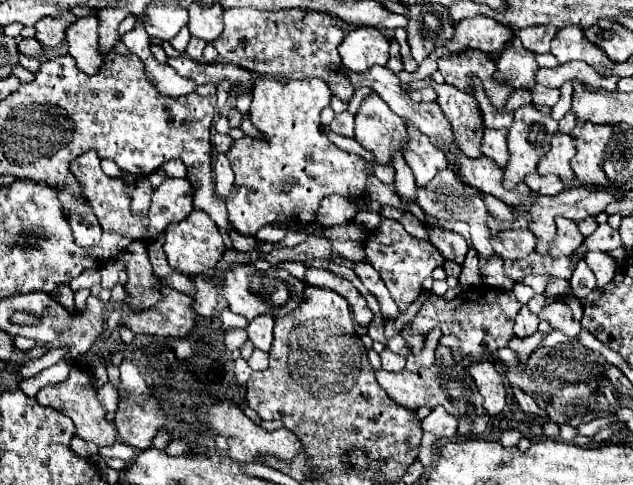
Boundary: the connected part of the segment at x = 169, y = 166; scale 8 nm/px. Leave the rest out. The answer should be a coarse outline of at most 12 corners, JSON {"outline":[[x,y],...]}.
{"outline":[[178,159],[166,161],[160,169],[166,177],[186,177]]}

